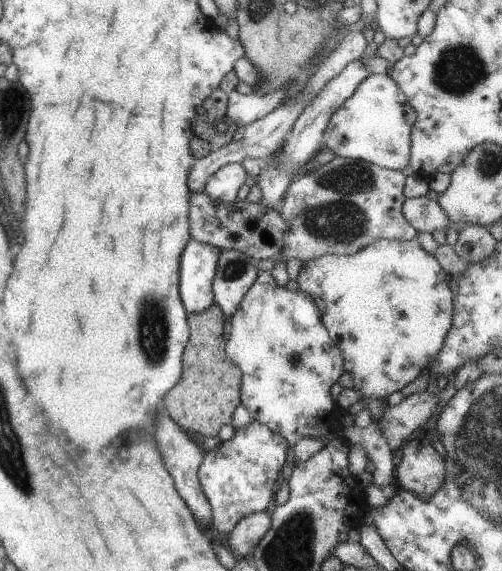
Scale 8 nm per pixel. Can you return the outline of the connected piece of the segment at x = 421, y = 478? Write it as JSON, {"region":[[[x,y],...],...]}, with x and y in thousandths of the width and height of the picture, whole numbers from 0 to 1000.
{"region":[[[855,760],[803,783],[785,849],[829,865],[863,869],[886,841],[884,806],[859,781]]]}

